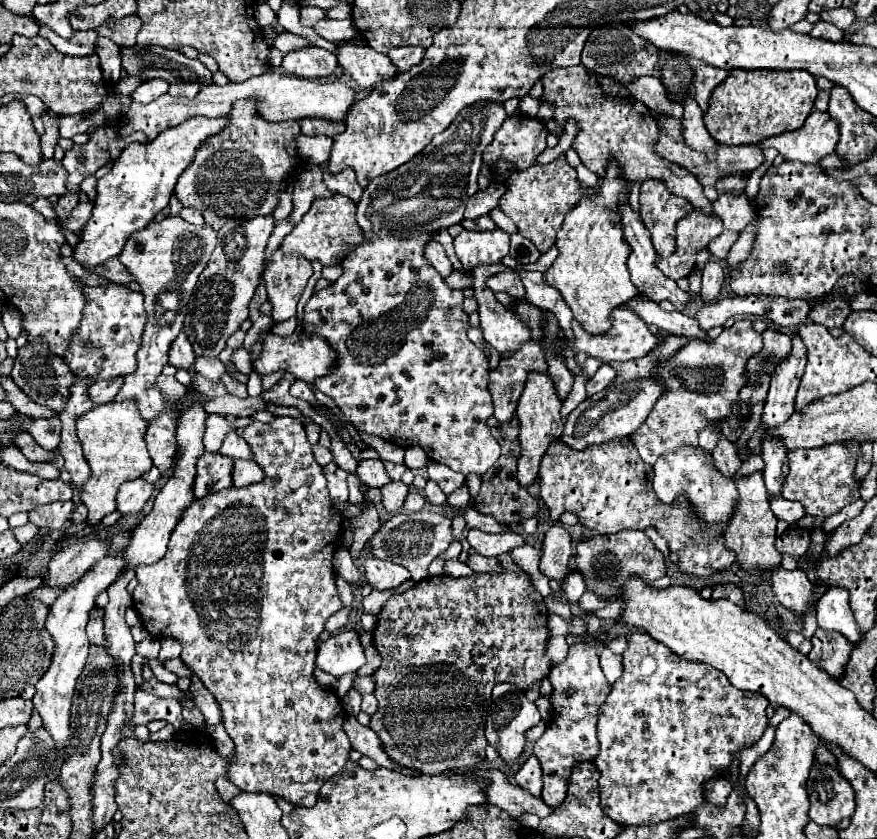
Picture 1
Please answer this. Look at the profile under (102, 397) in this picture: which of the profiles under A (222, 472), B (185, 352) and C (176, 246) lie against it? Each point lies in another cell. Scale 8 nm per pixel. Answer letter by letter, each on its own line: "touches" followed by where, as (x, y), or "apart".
A: apart
B: apart
C: touches (119, 388)

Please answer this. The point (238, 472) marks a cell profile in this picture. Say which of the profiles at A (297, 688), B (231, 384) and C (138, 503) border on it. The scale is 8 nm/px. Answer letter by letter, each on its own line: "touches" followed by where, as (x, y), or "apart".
A: touches (253, 483)
B: apart
C: apart

